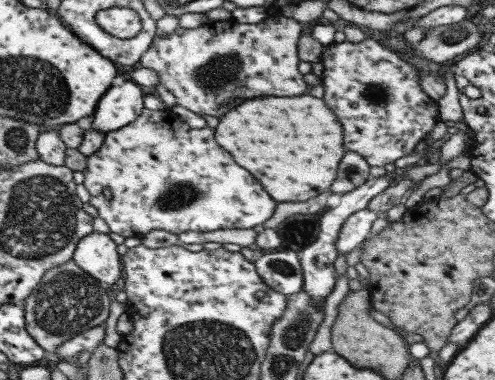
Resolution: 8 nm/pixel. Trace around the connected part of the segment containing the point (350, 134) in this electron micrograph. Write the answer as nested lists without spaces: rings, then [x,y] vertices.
[[[364,38],[358,43],[332,42],[323,46],[319,61],[324,69],[320,77],[324,87],[322,99],[342,125],[344,149],[360,154],[370,167],[382,167],[408,155],[439,120],[437,100],[430,99],[420,89],[418,70],[376,40]]]

